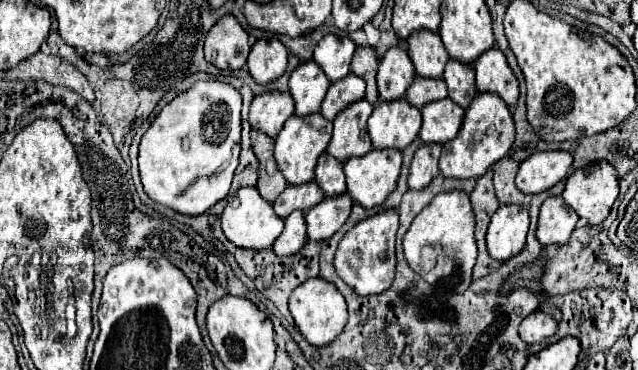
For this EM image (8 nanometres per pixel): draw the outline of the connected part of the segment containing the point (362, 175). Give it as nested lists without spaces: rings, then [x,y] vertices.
[[[373,149],[363,157],[351,157],[345,161],[345,177],[347,177],[347,193],[361,207],[375,207],[387,199],[387,195],[395,189],[397,177],[401,171],[401,151],[397,149]]]

